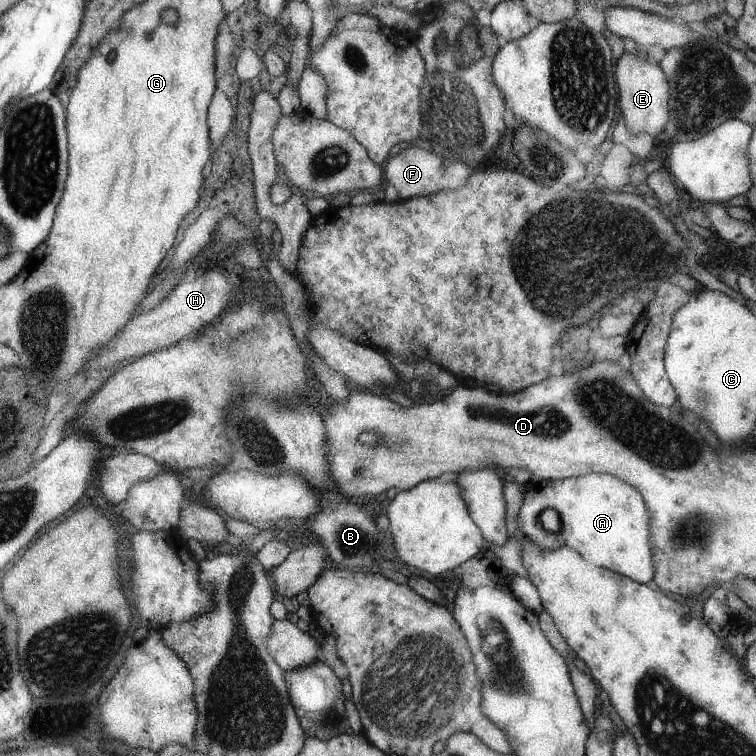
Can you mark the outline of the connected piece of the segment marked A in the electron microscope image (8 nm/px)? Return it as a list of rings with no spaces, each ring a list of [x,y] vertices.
[[[589,473],[535,482],[524,492],[516,520],[519,536],[529,538],[543,550],[553,552],[567,546],[589,561],[591,566],[619,572],[639,583],[654,578],[654,553],[646,503],[637,489],[618,477]]]

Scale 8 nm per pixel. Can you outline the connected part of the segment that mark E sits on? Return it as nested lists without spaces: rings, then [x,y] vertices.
[[[632,52],[622,53],[615,64],[615,78],[619,83],[619,108],[622,108],[621,118],[629,134],[645,132],[654,137],[665,130],[670,120],[670,83],[658,64],[647,62],[647,58],[641,52]]]

